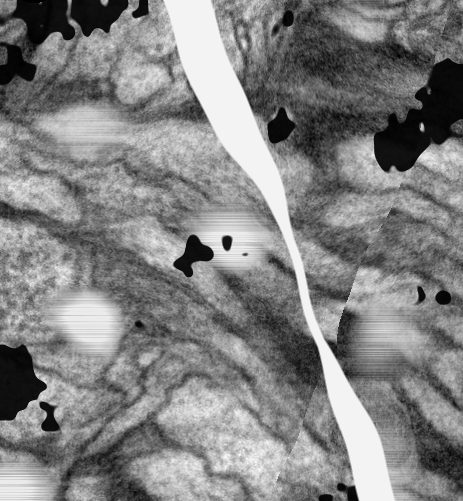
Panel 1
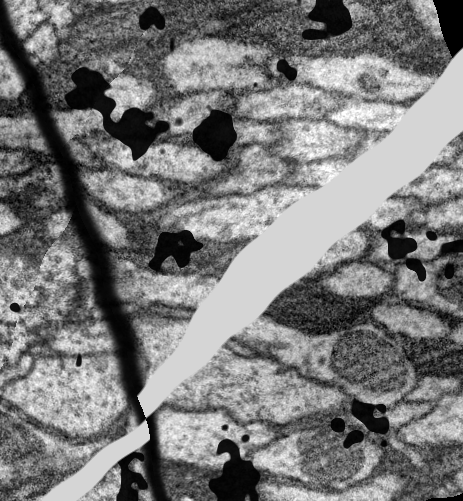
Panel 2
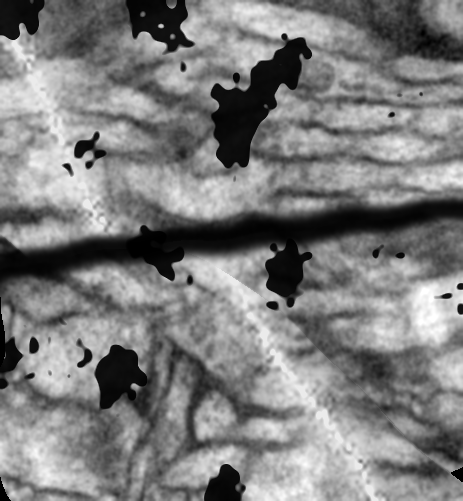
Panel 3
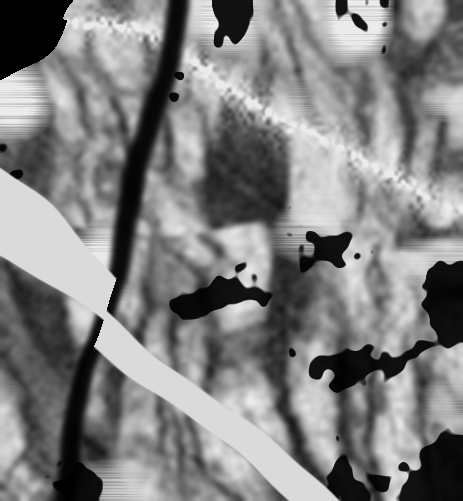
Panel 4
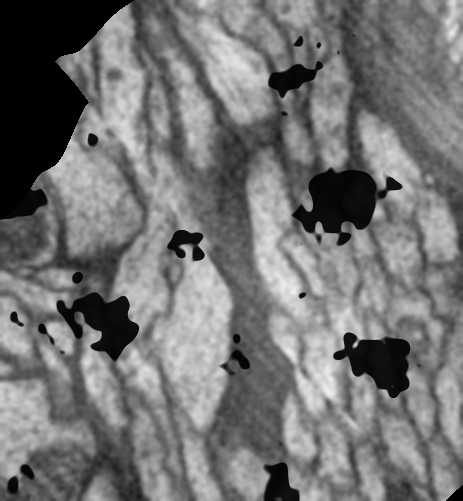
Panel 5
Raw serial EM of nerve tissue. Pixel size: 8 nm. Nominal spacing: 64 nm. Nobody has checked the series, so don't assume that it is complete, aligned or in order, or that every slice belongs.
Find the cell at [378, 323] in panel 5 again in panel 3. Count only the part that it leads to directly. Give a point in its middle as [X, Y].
[339, 116]

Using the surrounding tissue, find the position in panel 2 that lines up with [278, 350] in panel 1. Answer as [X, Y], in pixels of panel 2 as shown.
[209, 265]

